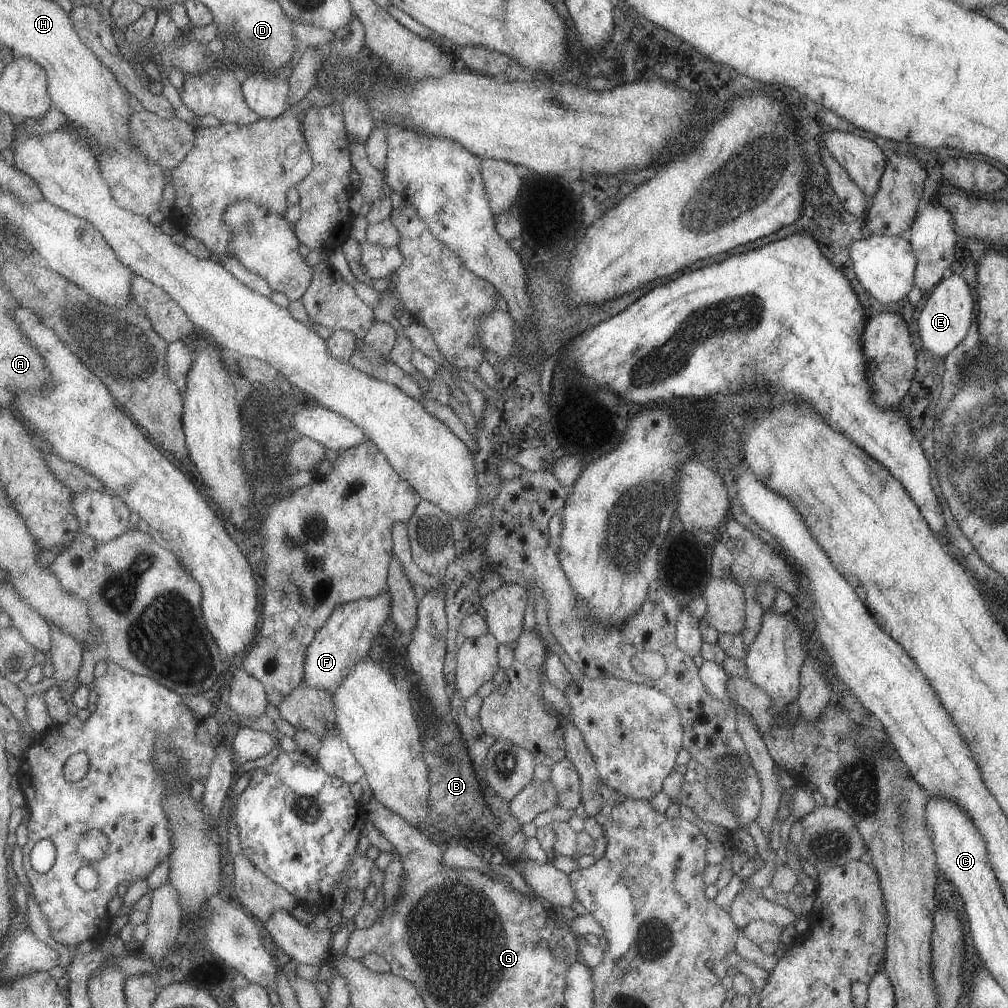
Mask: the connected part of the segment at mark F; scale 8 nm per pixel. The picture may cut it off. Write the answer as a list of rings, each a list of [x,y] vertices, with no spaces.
[[[388,588],[373,598],[360,598],[336,606],[327,622],[314,634],[304,654],[303,682],[314,689],[325,689],[333,693],[340,685],[342,678],[355,664],[363,661],[377,630],[390,614],[390,596]]]

